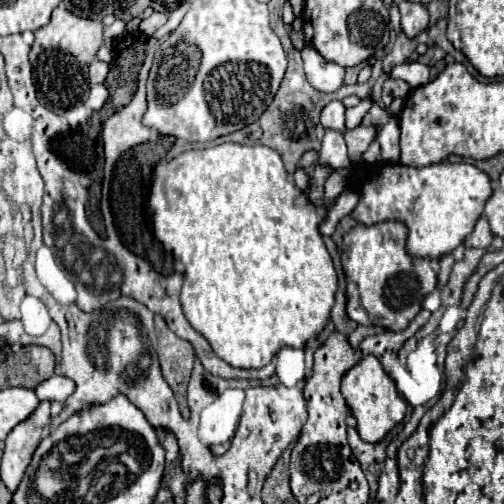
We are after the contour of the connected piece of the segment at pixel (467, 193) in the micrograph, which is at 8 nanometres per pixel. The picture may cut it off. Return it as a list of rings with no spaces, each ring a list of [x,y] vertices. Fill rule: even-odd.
[[[436,163],[428,167],[406,167],[406,165],[382,165],[382,171],[376,165],[360,165],[360,201],[350,213],[352,219],[356,219],[362,225],[374,225],[380,221],[400,221],[408,227],[408,239],[406,239],[406,253],[410,257],[424,257],[424,259],[440,259],[448,253],[452,253],[458,245],[462,245],[464,237],[472,233],[478,217],[484,211],[484,203],[492,195],[490,179],[484,171],[476,169],[468,163]]]

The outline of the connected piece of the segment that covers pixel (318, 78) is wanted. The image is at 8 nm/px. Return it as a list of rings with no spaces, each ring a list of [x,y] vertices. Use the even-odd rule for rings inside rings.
[[[306,45],[302,49],[302,59],[304,59],[304,71],[312,87],[320,91],[336,91],[344,83],[344,67],[326,61],[314,47]]]

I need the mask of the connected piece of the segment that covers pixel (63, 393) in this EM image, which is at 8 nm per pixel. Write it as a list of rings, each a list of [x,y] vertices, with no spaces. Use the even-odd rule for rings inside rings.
[[[52,375],[50,379],[42,381],[34,391],[40,401],[60,401],[64,403],[72,393],[74,393],[74,381],[68,377]]]

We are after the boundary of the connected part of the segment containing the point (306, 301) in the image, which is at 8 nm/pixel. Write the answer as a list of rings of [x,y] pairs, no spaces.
[[[222,143],[216,147],[208,149],[192,149],[184,151],[172,161],[160,161],[154,169],[154,181],[152,181],[152,191],[148,199],[148,209],[152,215],[152,225],[154,225],[154,237],[162,243],[162,247],[172,253],[178,261],[184,263],[184,287],[180,293],[180,303],[184,309],[186,319],[190,325],[206,337],[214,353],[224,359],[232,367],[240,369],[260,369],[270,363],[270,359],[282,349],[282,347],[296,347],[302,349],[310,337],[316,337],[328,317],[330,309],[334,305],[334,293],[338,289],[338,277],[332,265],[332,259],[322,243],[322,235],[318,233],[318,225],[322,217],[316,213],[316,207],[308,201],[306,193],[302,193],[288,177],[280,155],[266,147],[266,145],[238,145],[238,143]]]

